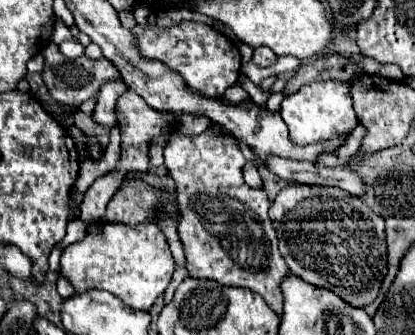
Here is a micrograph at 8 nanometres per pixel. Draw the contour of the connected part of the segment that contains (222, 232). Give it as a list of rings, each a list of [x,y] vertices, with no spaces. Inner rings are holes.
[[[210,125],[202,135],[184,135],[178,129],[170,133],[164,145],[164,159],[168,175],[176,181],[176,207],[180,213],[178,235],[186,253],[186,269],[194,279],[212,279],[220,285],[246,287],[258,295],[280,315],[282,313],[282,293],[280,281],[288,275],[288,267],[278,253],[278,239],[274,235],[272,221],[268,219],[270,201],[266,189],[254,189],[244,183],[242,169],[246,157],[240,151],[240,143],[234,135],[228,135],[218,125]]]

